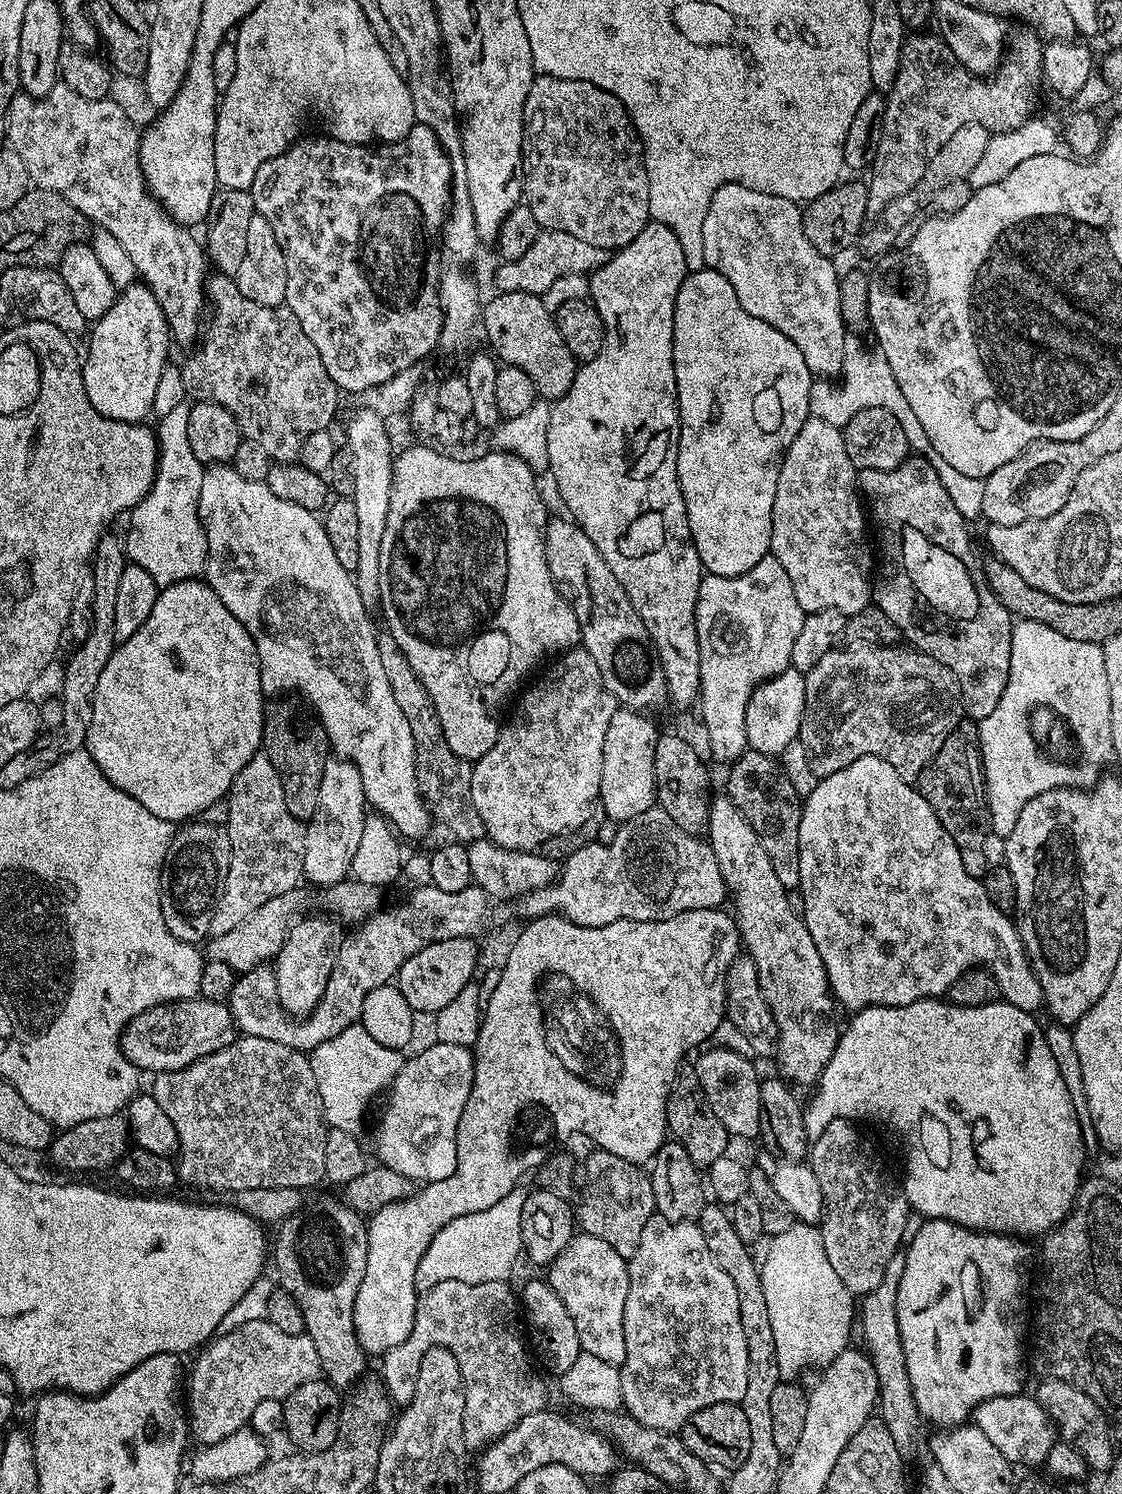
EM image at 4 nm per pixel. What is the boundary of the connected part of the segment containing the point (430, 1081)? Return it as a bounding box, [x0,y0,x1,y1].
[376,1042,475,1185]

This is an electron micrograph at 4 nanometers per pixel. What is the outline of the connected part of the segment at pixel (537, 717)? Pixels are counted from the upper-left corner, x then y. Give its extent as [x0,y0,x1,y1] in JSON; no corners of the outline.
[470,646,618,853]

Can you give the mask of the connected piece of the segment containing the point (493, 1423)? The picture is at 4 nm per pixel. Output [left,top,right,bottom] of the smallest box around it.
[382,1280,548,1450]

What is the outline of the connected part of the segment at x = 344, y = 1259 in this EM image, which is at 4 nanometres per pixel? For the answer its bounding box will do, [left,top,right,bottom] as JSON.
[276,1200,368,1390]

